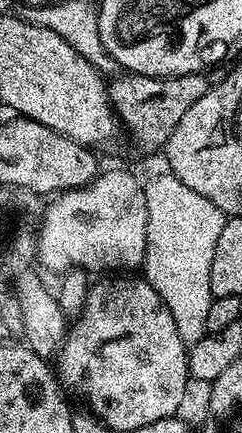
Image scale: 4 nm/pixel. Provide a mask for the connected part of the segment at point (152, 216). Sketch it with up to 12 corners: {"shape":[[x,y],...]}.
{"shape":[[146,181],[143,276],[186,346],[204,337],[225,212]]}

